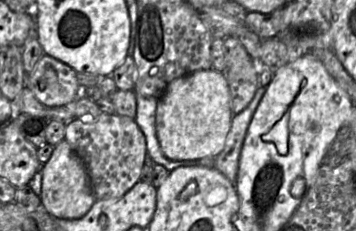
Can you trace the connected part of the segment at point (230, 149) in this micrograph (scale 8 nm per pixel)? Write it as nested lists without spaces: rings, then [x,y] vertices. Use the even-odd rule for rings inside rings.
[[[259,81],[259,87],[248,106],[240,113],[233,115],[225,146],[215,158],[215,168],[234,184],[248,127],[265,92],[266,87],[261,86]]]

